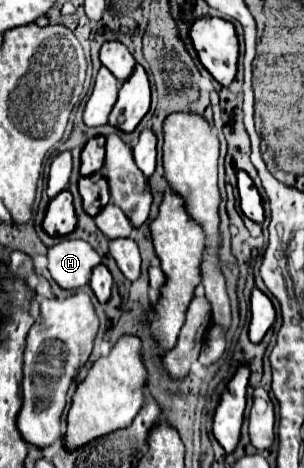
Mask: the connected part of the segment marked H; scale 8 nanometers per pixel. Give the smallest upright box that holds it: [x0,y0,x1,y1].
[47,240,101,290]

